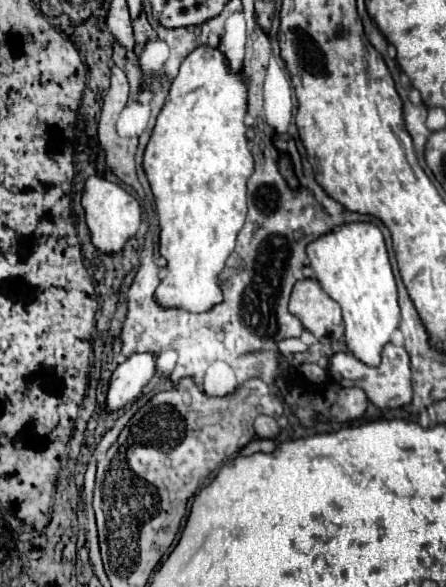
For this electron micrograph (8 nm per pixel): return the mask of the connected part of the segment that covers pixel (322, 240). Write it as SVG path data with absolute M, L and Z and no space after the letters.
M349 223L309 243L307 257L325 293L343 309L347 349L369 367L381 363L381 351L399 325L397 285L383 233L373 223Z

